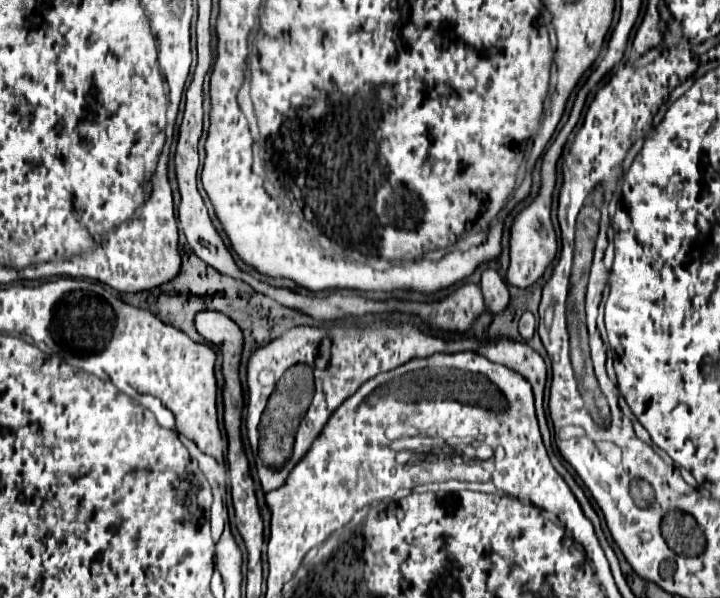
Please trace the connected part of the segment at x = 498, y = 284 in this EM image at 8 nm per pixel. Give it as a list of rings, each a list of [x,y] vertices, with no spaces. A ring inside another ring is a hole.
[[[485,268],[481,274],[481,290],[485,296],[485,306],[491,312],[501,312],[509,304],[509,290],[505,280],[491,268]]]

